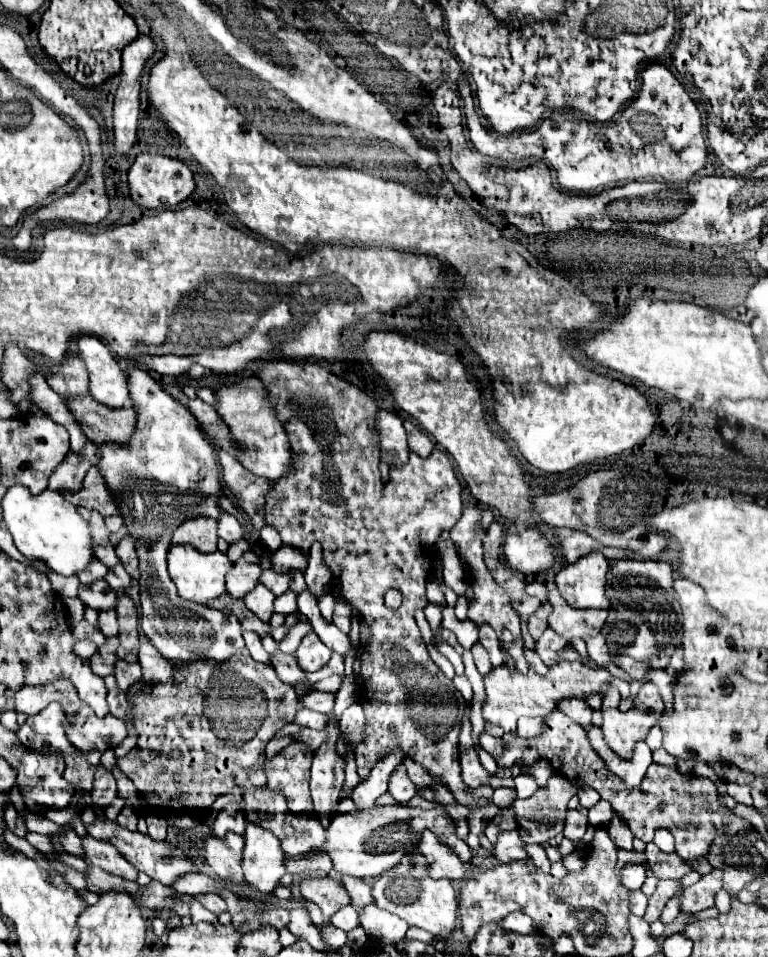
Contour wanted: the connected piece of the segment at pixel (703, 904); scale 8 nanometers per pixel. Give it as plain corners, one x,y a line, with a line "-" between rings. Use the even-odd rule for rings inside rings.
713,870
711,874
703,876
697,884
683,888
679,898
679,910
683,914
697,914
705,908
711,908
715,892
721,890
721,876
721,870

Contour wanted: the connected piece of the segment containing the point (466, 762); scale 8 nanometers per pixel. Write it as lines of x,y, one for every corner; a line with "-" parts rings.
465,722
459,734
459,760
461,760
461,776
465,786
469,788
479,788
485,786
487,780
491,778
485,768
481,766
477,752
473,750
473,742
471,742
471,726

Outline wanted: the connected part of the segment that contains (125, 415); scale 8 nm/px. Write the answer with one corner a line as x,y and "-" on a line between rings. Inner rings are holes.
91,396
67,398
65,404
85,436
97,444
125,444
133,432
135,414
131,408
107,408

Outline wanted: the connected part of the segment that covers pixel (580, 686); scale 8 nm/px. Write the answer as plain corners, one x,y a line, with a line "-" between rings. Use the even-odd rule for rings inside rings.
557,660
557,664
551,666
547,676
509,672
509,668
501,664
497,670
491,670
483,678
485,682
483,720
493,726
501,726
505,732
515,732
515,722
521,716
547,716
551,710
555,710
555,702
571,696
585,698
601,686
601,680
609,680
609,676
597,676
597,670
585,666
583,662

